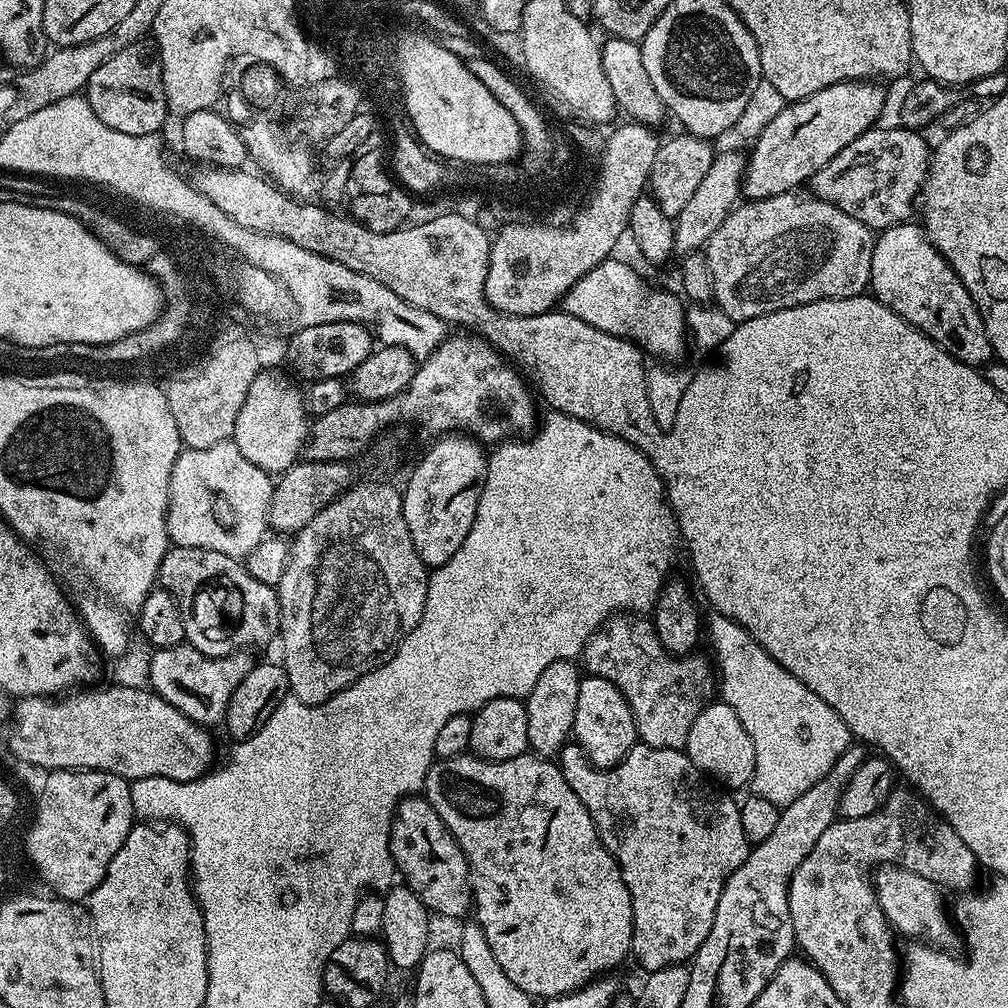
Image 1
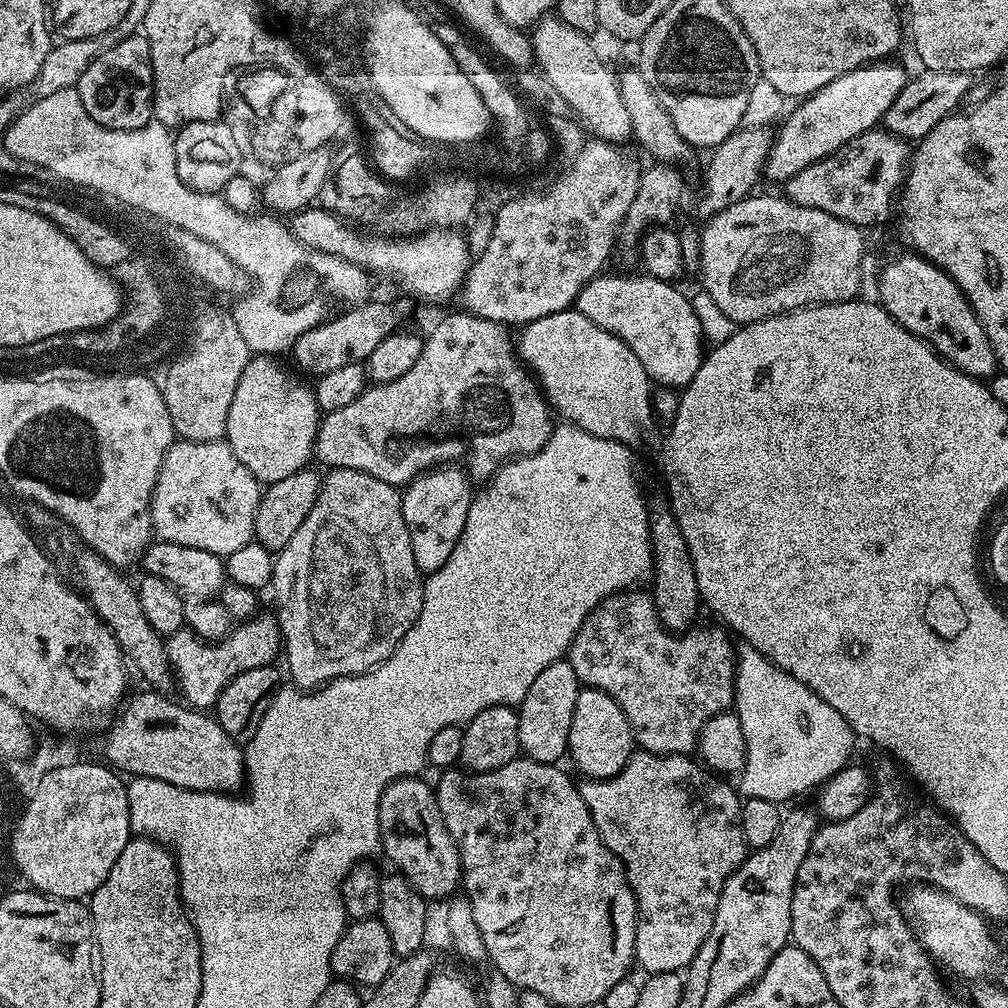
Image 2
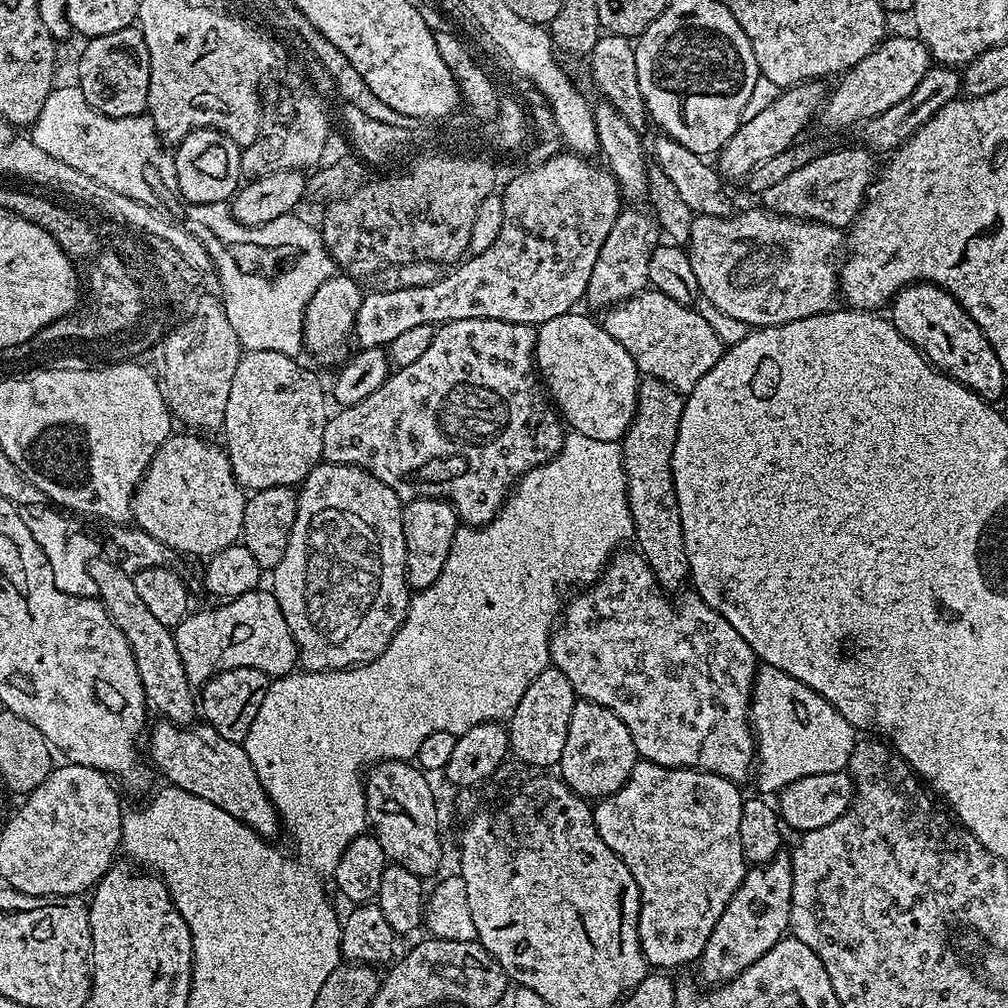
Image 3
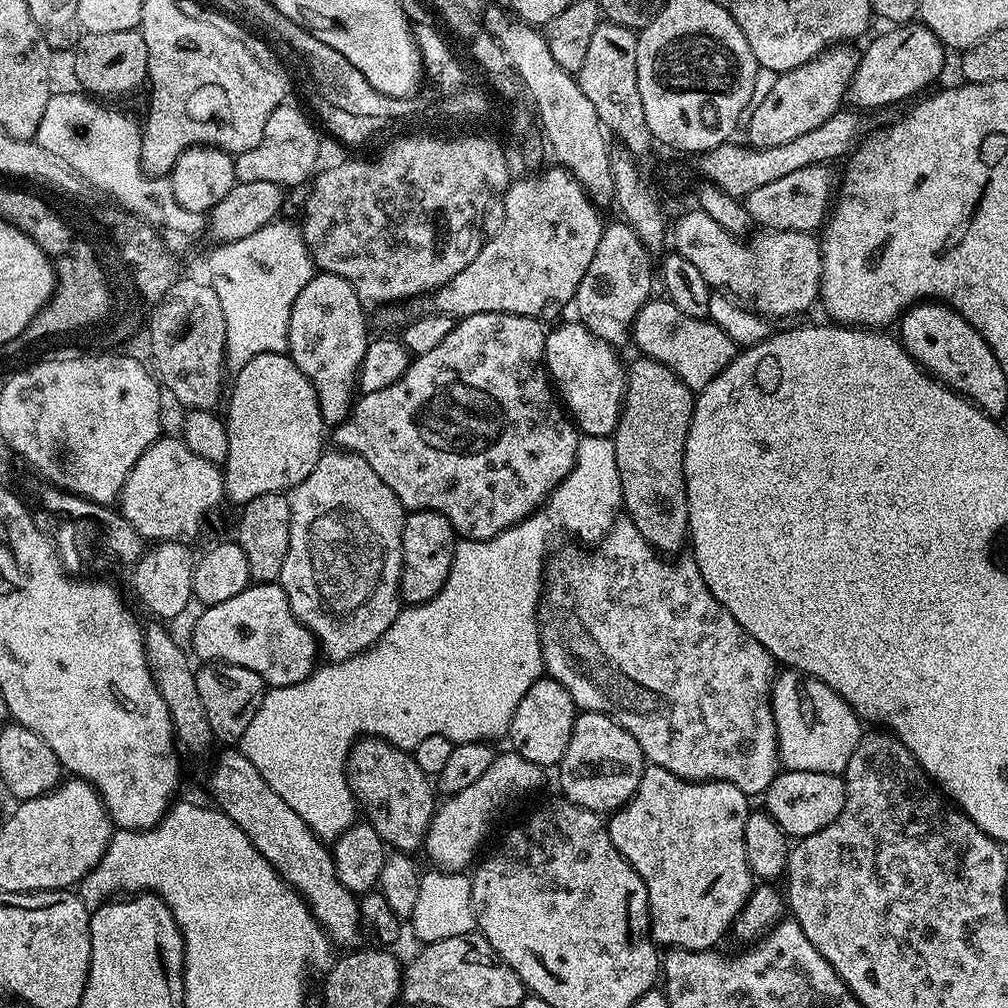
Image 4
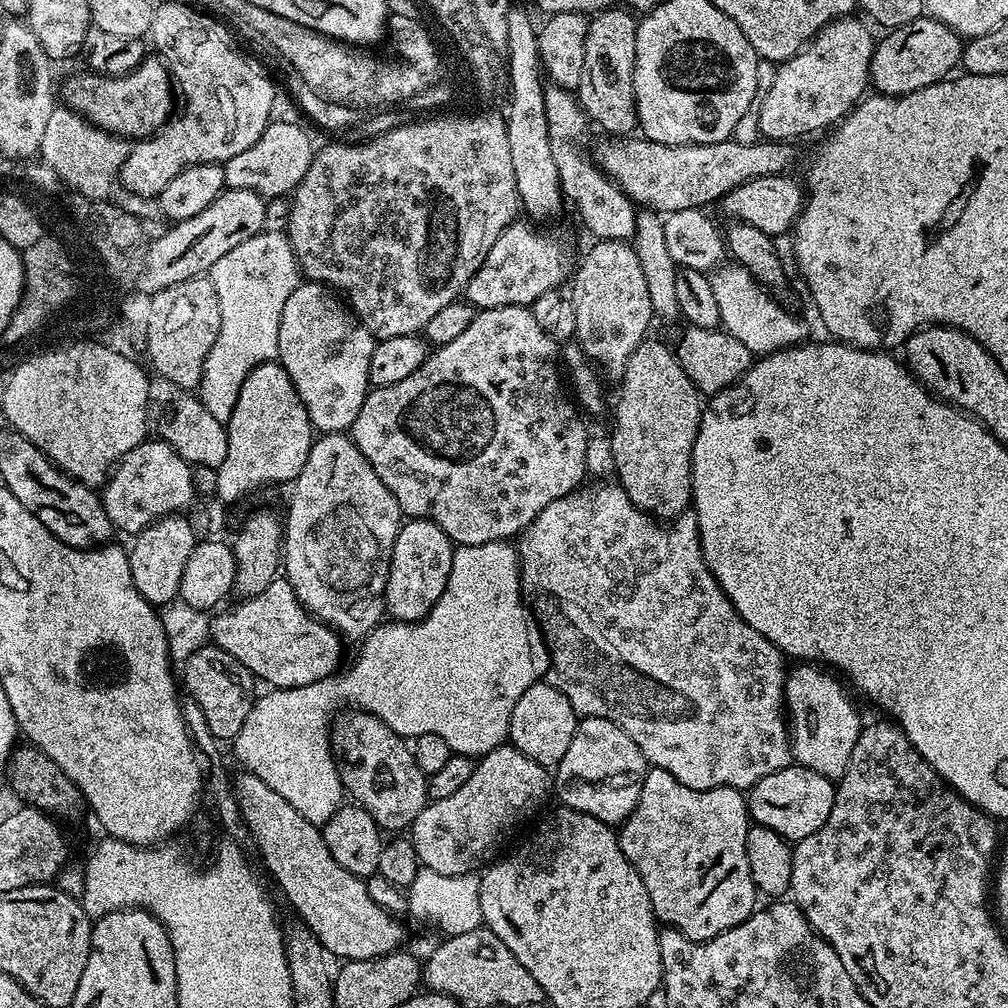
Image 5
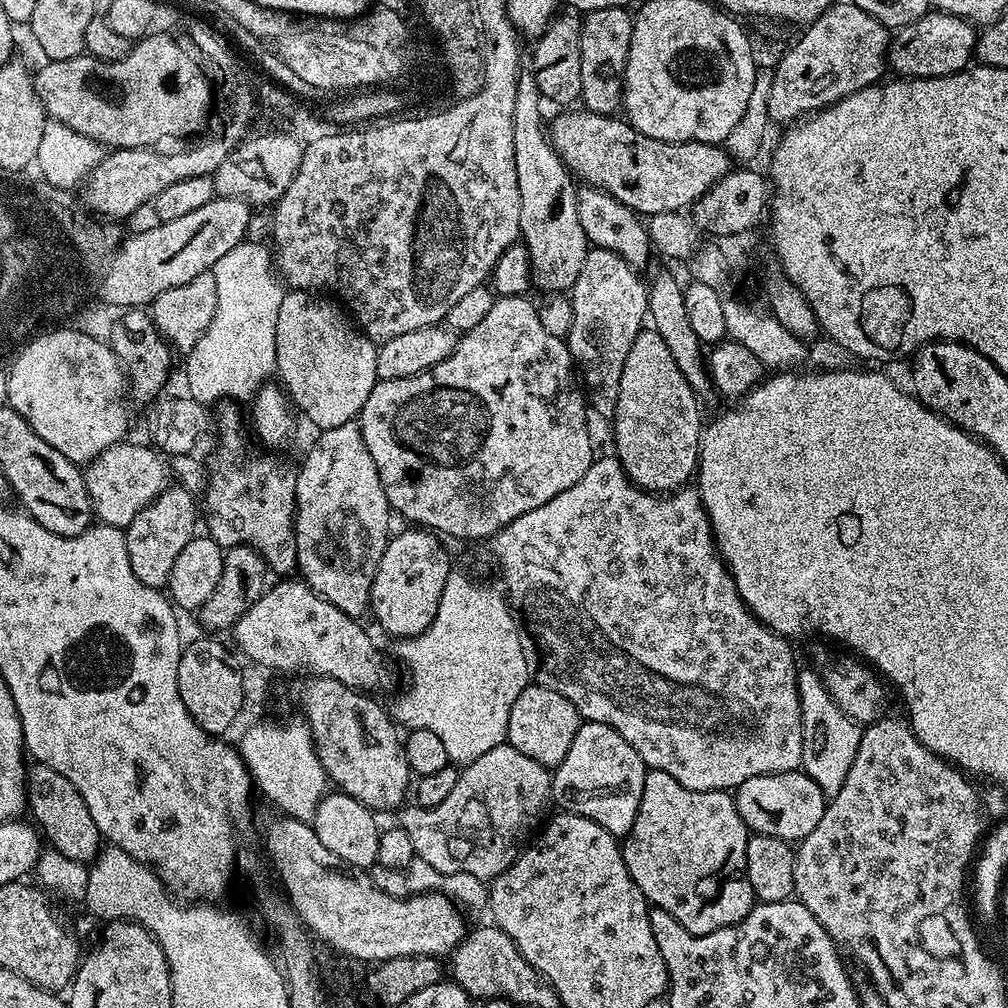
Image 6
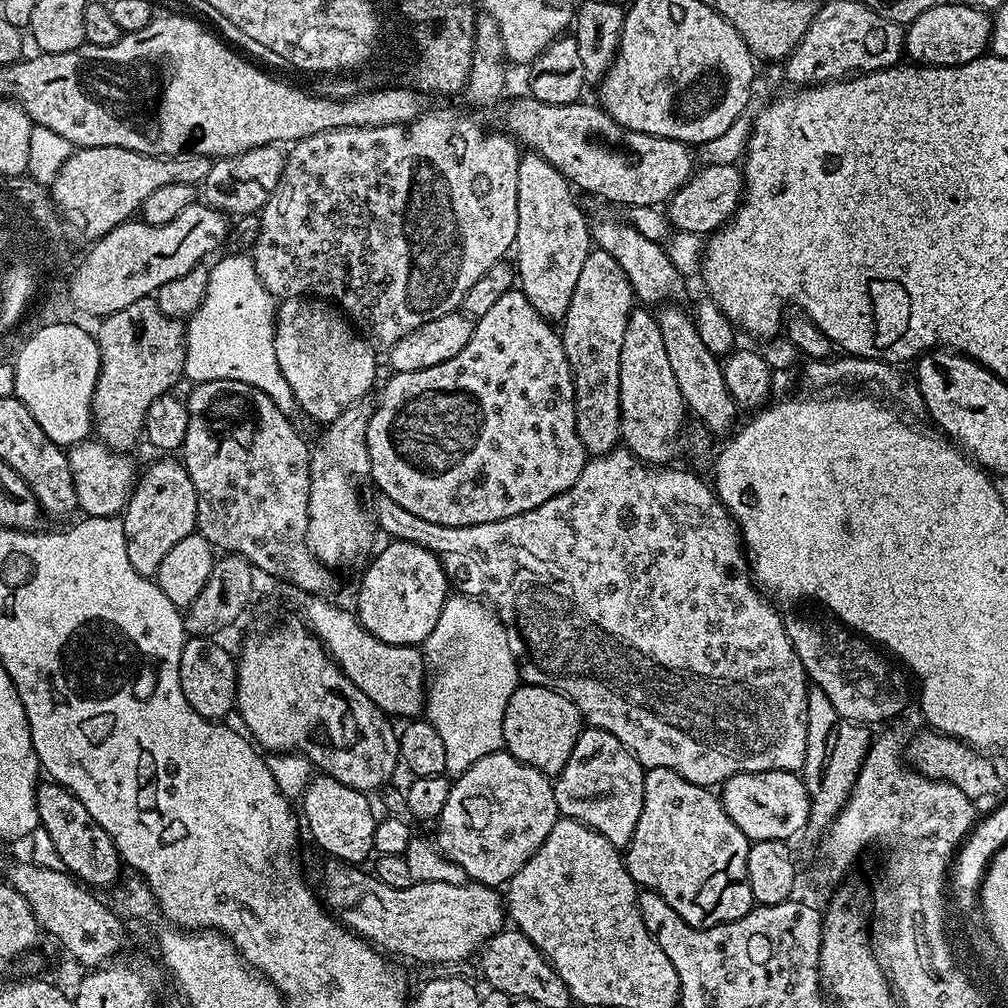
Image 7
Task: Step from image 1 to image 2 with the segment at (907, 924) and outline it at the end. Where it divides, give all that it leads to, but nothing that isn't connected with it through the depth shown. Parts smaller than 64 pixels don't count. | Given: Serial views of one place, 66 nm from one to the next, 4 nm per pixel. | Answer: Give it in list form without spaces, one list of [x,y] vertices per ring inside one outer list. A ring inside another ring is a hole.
[[[920,884],[909,887],[908,890],[906,919],[929,956],[968,980],[980,980],[983,976],[999,974],[1000,948],[988,934],[989,925],[985,917],[935,886]]]

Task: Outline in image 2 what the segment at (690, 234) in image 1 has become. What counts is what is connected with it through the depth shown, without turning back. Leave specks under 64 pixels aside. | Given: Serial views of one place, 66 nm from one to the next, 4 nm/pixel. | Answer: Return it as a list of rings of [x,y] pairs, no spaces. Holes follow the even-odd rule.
[[[741,127],[719,146],[711,149],[708,169],[704,172],[704,197],[700,200],[701,217],[713,216],[716,212],[734,206],[753,191],[756,179],[761,179],[764,163],[772,149],[774,136],[768,128]]]

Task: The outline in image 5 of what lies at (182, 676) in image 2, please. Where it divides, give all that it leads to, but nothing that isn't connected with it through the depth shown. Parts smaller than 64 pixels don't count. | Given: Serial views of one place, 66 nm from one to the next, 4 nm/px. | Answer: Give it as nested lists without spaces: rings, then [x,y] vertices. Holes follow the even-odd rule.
[[[278,578],[262,594],[236,603],[240,604],[229,612],[217,611],[217,616],[211,617],[210,640],[226,654],[238,658],[257,681],[265,680],[273,689],[310,686],[341,667],[340,633],[316,619],[301,604],[287,578]]]

